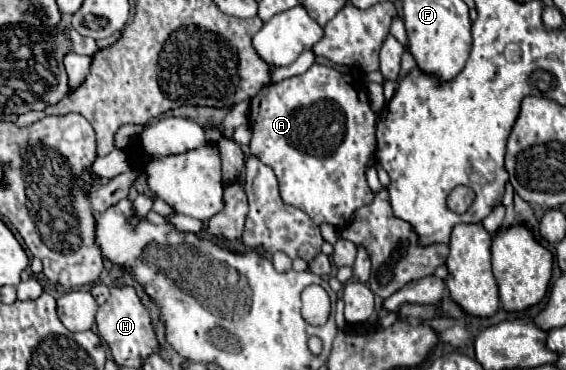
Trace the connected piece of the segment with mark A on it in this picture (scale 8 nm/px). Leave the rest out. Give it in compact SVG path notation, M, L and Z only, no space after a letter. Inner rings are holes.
M314 63L304 75L266 85L260 95L250 101L250 151L262 163L272 167L274 175L278 177L280 197L284 203L302 209L316 225L330 223L340 227L358 207L368 205L374 197L364 175L376 149L374 125L376 117L368 105L366 85L350 75L338 73L332 67Z

